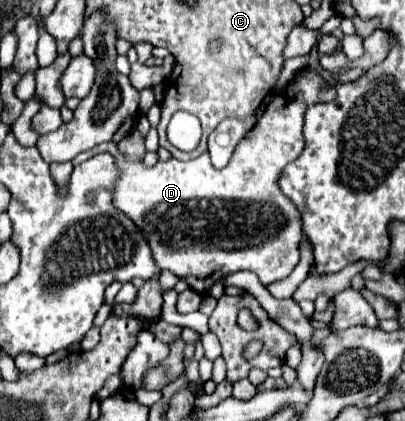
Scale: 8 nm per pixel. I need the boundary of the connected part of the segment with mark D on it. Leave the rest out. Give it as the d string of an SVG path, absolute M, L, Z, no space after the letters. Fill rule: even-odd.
M305 67L285 91L275 95L273 103L265 109L259 123L253 127L251 135L239 143L239 147L233 151L229 165L223 169L213 169L209 153L201 153L197 159L191 161L177 161L177 159L157 161L155 167L145 169L141 161L139 163L125 161L125 157L117 151L115 143L101 143L85 153L79 153L73 159L73 163L81 163L97 153L111 153L115 157L119 175L113 187L113 205L119 211L123 211L139 227L139 231L143 231L143 237L151 247L155 263L161 269L169 269L179 279L187 281L189 287L199 295L207 295L209 287L219 281L215 279L215 275L229 275L237 271L253 271L259 277L259 281L267 287L275 281L285 279L299 263L299 243L303 237L299 211L279 191L277 181L283 167L295 161L305 147L303 117L307 107L335 99L333 89L327 91L319 89L323 85L325 81L319 85L319 75L313 69Z

